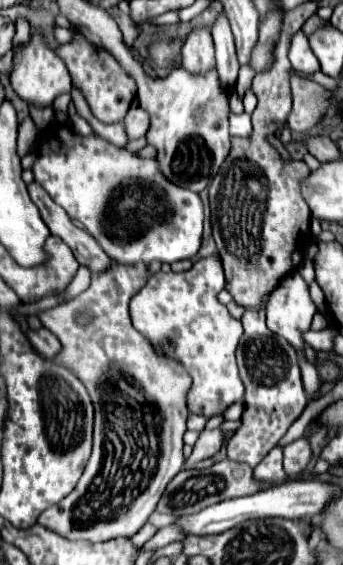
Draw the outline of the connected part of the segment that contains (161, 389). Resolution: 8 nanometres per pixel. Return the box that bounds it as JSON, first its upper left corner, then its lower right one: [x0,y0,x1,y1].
[36,261,192,541]

